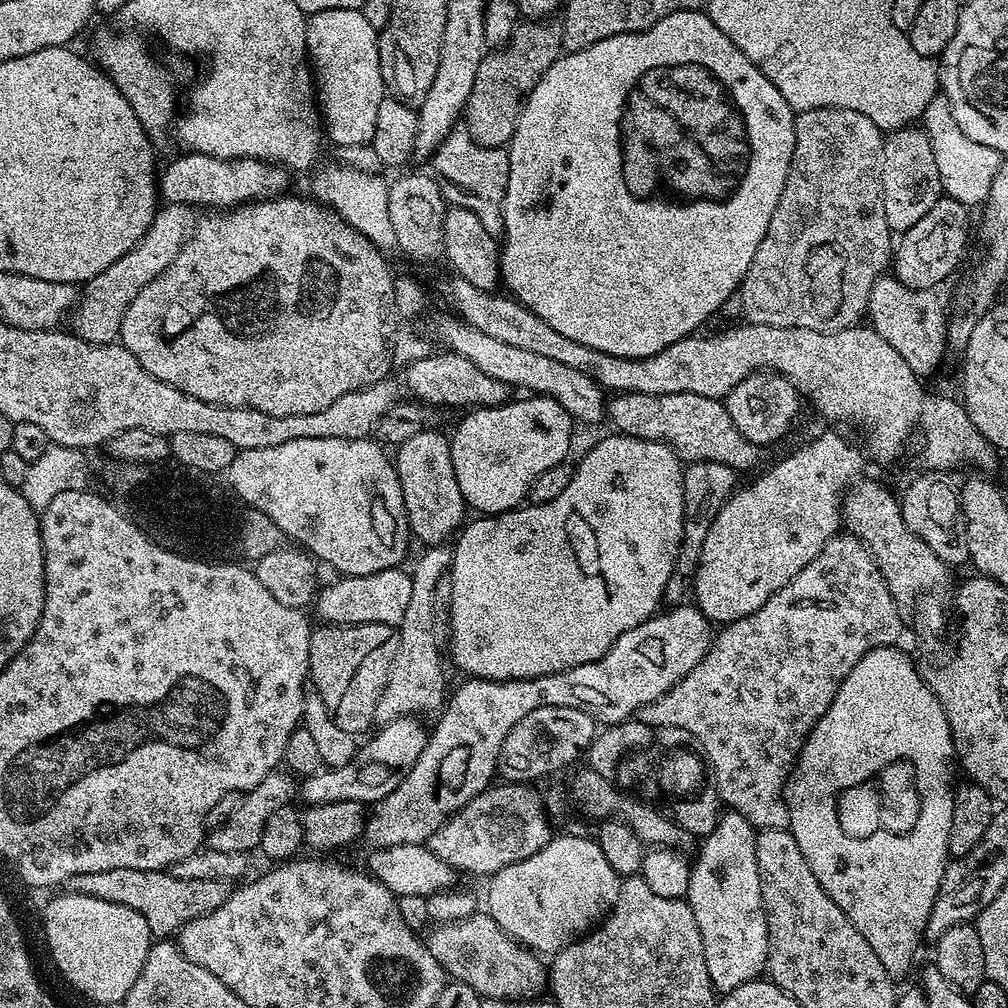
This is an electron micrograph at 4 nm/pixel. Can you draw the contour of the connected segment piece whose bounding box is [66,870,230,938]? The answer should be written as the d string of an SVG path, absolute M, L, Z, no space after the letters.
M98 870L94 874L70 876L67 887L74 892L81 892L90 898L102 898L102 902L118 902L138 910L150 926L153 937L168 938L179 933L186 922L216 910L228 897L230 884L227 880L210 878L178 878L171 871L147 872L146 870Z

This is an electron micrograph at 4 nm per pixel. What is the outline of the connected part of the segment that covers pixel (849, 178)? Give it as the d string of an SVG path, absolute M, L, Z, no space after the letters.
M815 108L796 116L796 145L790 170L786 174L786 186L782 186L782 198L778 198L778 206L774 206L770 226L766 226L766 234L762 242L758 242L758 250L754 250L754 262L750 262L750 270L746 270L744 281L738 289L738 301L740 300L740 308L744 311L743 319L747 323L773 324L783 328L809 328L819 332L841 332L844 328L859 325L865 319L870 290L874 290L874 282L885 275L894 255L894 233L886 222L884 191L880 185L880 163L884 157L885 139L885 133L881 132L878 126L874 126L874 122L866 118L866 114L858 114L854 110Z

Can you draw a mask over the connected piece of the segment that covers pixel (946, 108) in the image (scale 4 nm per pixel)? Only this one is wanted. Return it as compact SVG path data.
M937 94L930 106L926 106L922 131L928 135L930 150L934 150L934 166L938 166L943 195L969 206L983 205L988 187L994 182L994 174L998 174L1001 153L990 150L990 146L973 142L971 138L966 138L966 134L962 134L962 130L958 130L958 122L954 122L954 114L943 94Z

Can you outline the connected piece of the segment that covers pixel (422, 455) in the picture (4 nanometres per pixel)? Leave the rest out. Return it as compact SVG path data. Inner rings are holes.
M425 430L414 434L414 438L406 438L406 442L399 444L395 452L394 463L398 482L402 486L409 533L415 539L417 536L424 546L440 546L451 541L465 523L466 505L462 490L458 490L458 478L454 478L449 437L440 432Z

